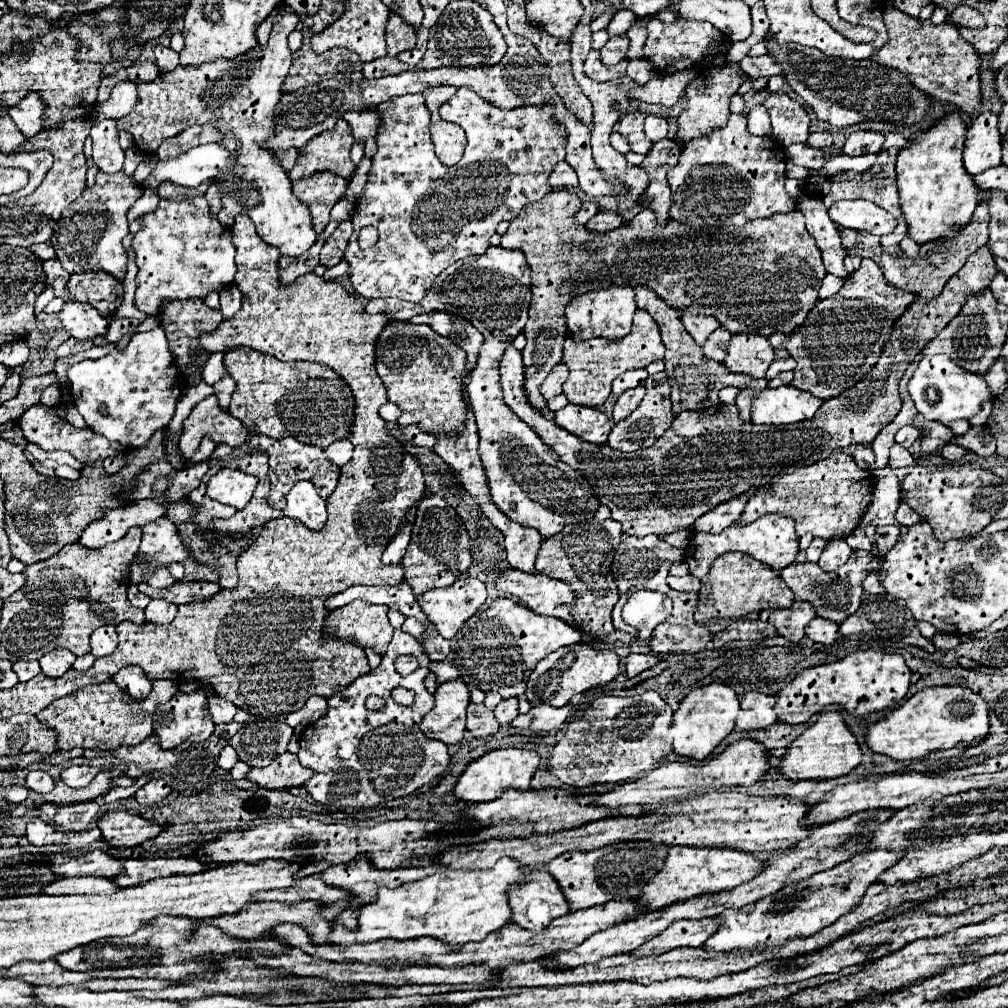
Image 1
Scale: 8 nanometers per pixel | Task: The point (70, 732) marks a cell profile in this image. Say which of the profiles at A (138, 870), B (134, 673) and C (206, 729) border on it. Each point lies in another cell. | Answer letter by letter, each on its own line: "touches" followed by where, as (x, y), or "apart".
A: apart
B: touches (128, 695)
C: touches (157, 709)

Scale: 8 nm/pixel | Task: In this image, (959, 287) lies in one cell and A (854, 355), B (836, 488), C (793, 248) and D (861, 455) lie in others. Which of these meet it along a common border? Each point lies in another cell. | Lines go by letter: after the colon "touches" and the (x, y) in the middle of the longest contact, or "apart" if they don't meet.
A: touches (879, 354)
B: touches (760, 486)
C: touches (526, 395)
D: touches (859, 444)

